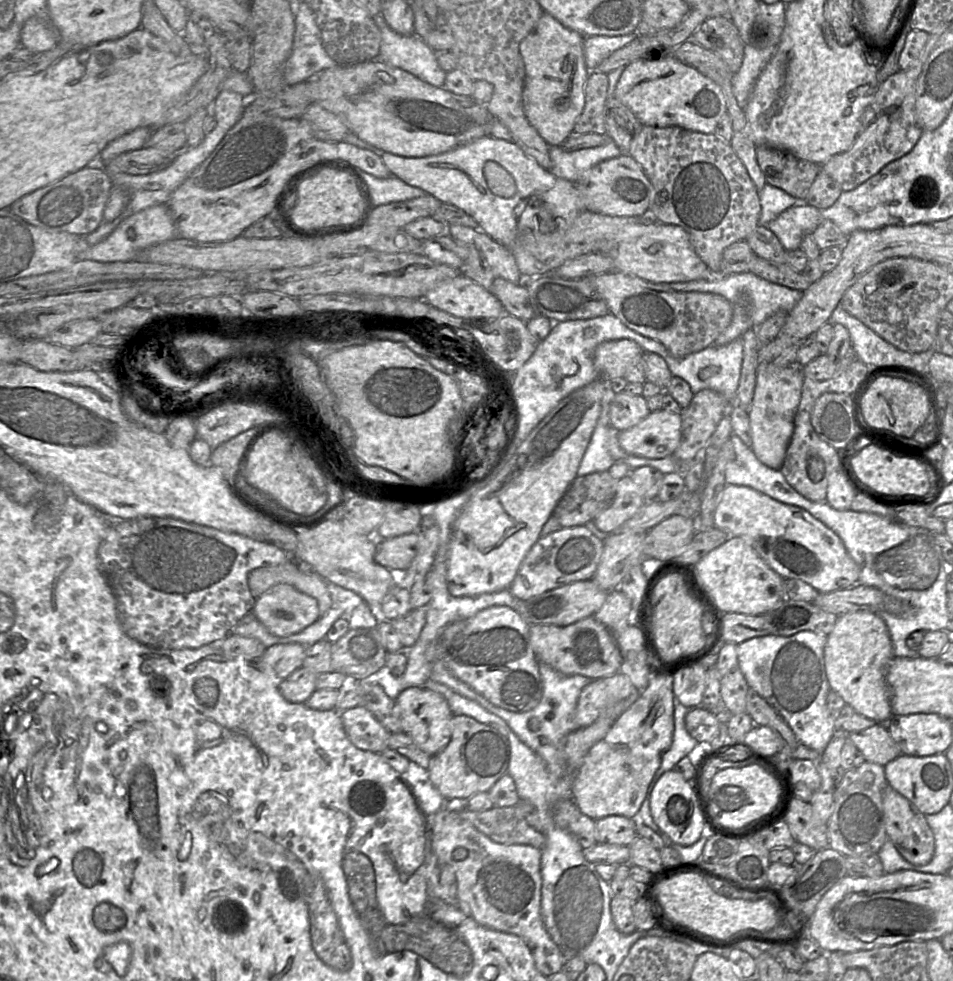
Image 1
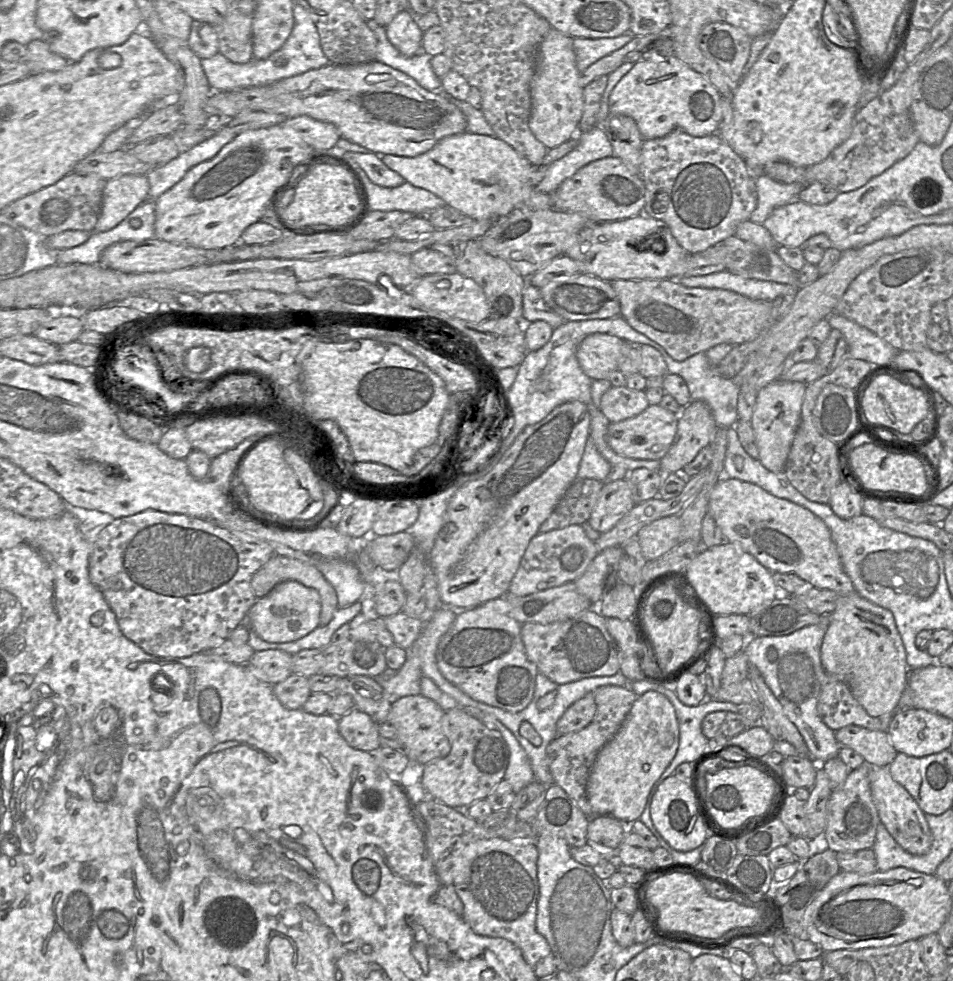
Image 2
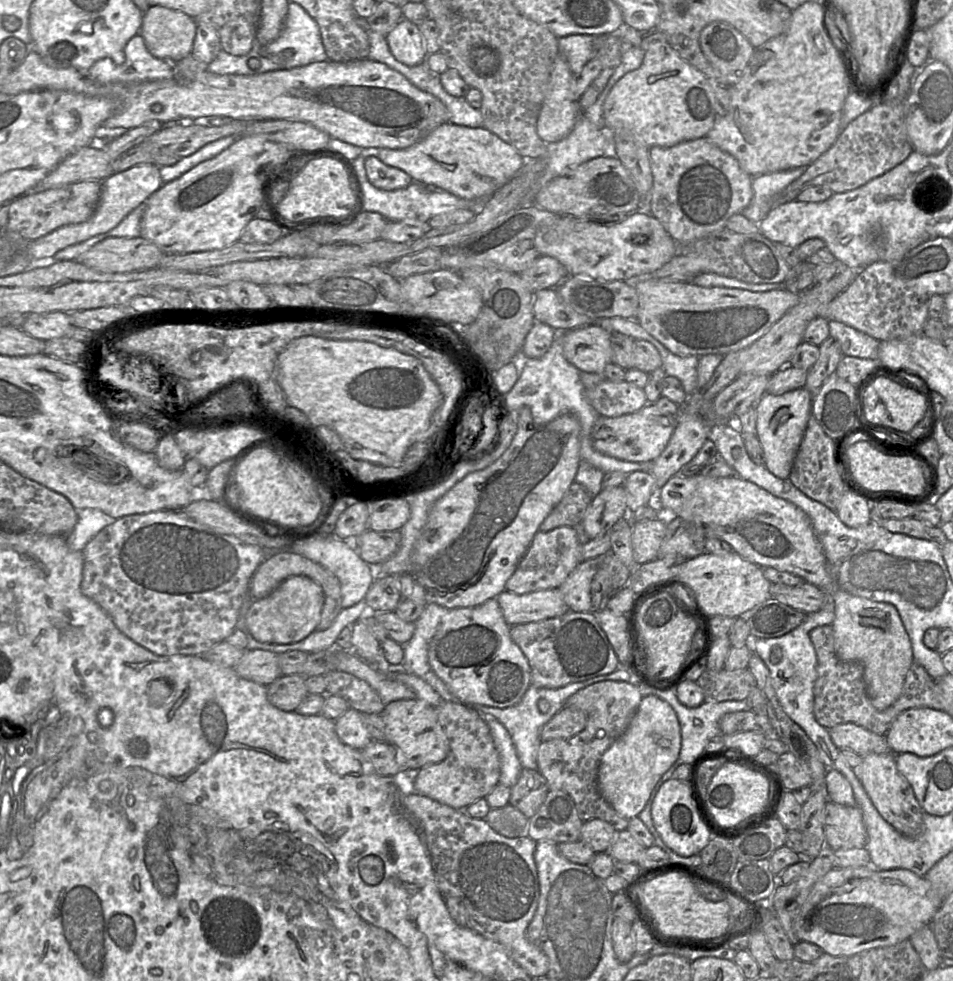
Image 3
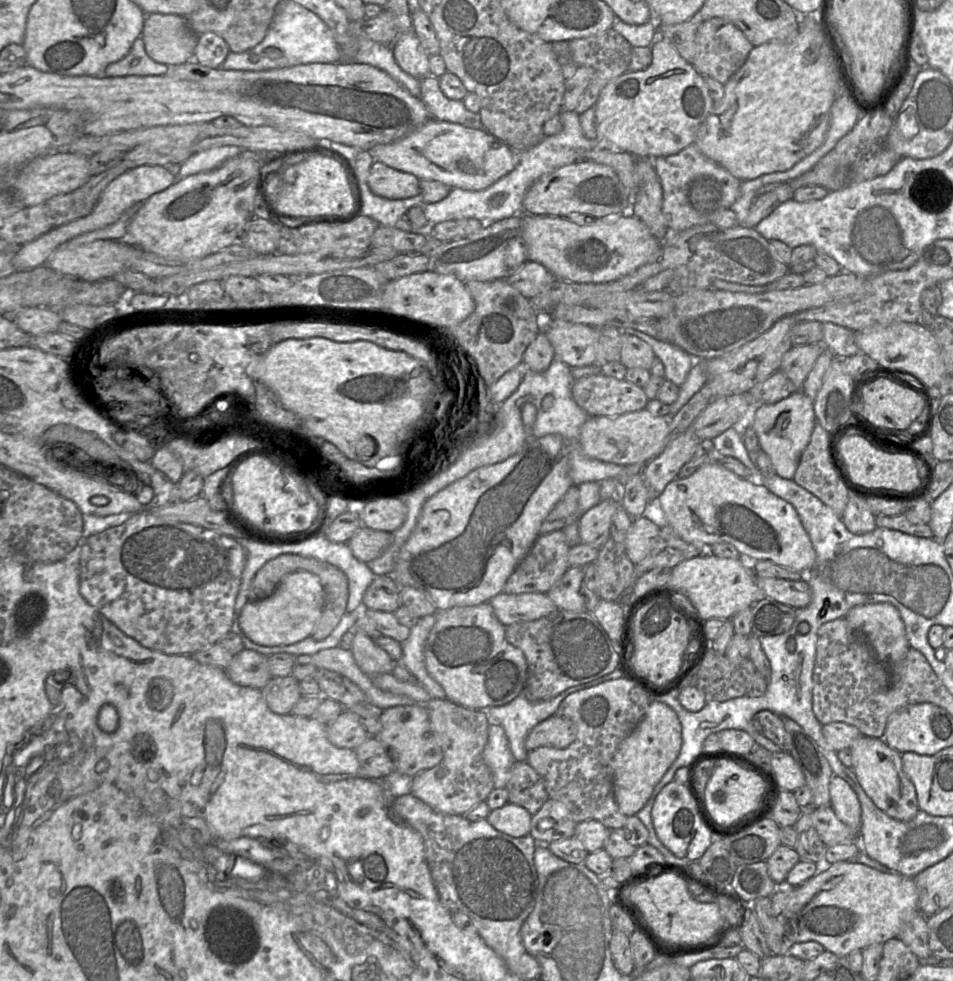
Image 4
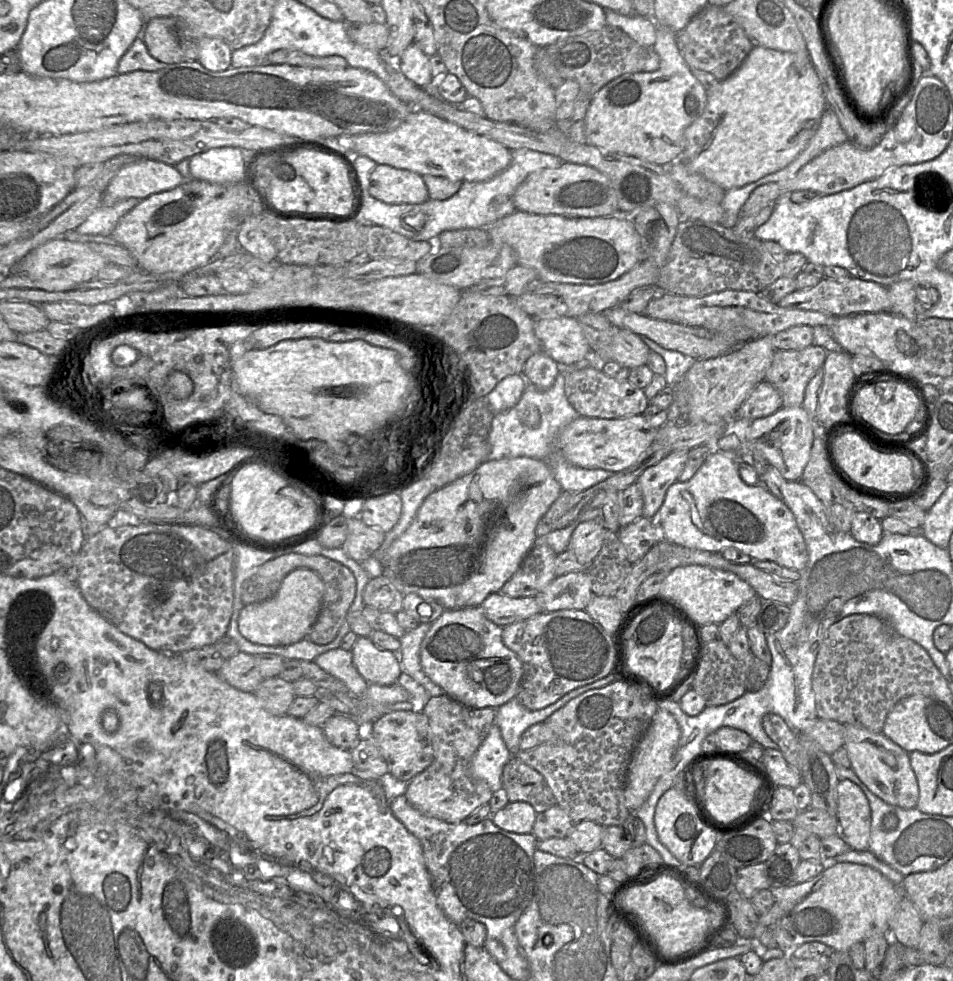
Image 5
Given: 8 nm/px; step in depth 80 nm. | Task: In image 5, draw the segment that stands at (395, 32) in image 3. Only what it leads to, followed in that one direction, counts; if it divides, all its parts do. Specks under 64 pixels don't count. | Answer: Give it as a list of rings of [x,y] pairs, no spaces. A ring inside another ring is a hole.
[[[415,43],[404,50],[397,63],[403,75],[418,87],[429,87],[435,81],[429,57]]]

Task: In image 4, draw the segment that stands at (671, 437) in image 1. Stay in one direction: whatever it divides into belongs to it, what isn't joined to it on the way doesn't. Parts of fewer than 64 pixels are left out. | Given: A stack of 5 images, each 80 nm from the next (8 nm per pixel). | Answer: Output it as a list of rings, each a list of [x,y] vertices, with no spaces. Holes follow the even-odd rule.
[[[646,408],[617,417],[589,416],[580,428],[579,443],[588,457],[603,462],[624,466],[646,464],[668,443],[670,417],[654,416]]]

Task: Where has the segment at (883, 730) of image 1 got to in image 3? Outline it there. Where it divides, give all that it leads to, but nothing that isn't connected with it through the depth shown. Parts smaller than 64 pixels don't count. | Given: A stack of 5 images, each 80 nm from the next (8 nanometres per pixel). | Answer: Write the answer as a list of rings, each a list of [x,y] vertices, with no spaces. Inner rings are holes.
[[[854,723],[838,724],[829,729],[829,734],[837,748],[849,749],[861,757],[871,753],[892,753],[885,735],[875,734]]]

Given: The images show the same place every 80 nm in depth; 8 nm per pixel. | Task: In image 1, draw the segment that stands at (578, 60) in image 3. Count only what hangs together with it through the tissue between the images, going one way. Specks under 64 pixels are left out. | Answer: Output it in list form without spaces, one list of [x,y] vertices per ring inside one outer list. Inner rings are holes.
[[[633,32],[618,36],[588,36],[583,43],[584,59],[587,68],[594,70],[612,53],[631,43],[638,35]]]

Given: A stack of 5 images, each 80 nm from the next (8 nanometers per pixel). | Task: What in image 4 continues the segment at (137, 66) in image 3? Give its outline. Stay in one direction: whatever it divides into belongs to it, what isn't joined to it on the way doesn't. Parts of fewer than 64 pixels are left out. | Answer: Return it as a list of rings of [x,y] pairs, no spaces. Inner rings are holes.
[[[140,36],[135,39],[126,56],[109,64],[105,68],[103,76],[120,77],[129,75],[163,75],[167,70],[168,65],[156,62],[146,54],[144,41]]]

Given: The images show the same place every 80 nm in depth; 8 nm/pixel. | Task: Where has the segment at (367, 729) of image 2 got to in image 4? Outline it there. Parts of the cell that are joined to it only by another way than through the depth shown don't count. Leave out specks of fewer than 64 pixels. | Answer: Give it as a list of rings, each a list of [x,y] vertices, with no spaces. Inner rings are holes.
[[[343,710],[330,724],[327,724],[327,737],[338,748],[355,749],[369,736],[357,717]]]

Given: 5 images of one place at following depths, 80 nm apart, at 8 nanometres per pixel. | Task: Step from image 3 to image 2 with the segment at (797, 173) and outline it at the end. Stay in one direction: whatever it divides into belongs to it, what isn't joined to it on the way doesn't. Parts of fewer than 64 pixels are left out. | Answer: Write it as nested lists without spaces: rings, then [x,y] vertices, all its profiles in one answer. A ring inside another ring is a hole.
[[[765,174],[754,178],[757,190],[757,207],[749,221],[762,224],[774,209],[798,200],[799,193],[805,185],[799,183],[785,184],[773,180]]]

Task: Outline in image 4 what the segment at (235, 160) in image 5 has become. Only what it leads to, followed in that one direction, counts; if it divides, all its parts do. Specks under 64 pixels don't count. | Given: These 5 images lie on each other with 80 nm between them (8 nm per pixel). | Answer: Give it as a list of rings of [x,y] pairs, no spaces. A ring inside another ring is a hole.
[[[226,145],[197,152],[179,166],[177,179],[212,171],[237,156],[241,151],[242,149],[237,146]]]

